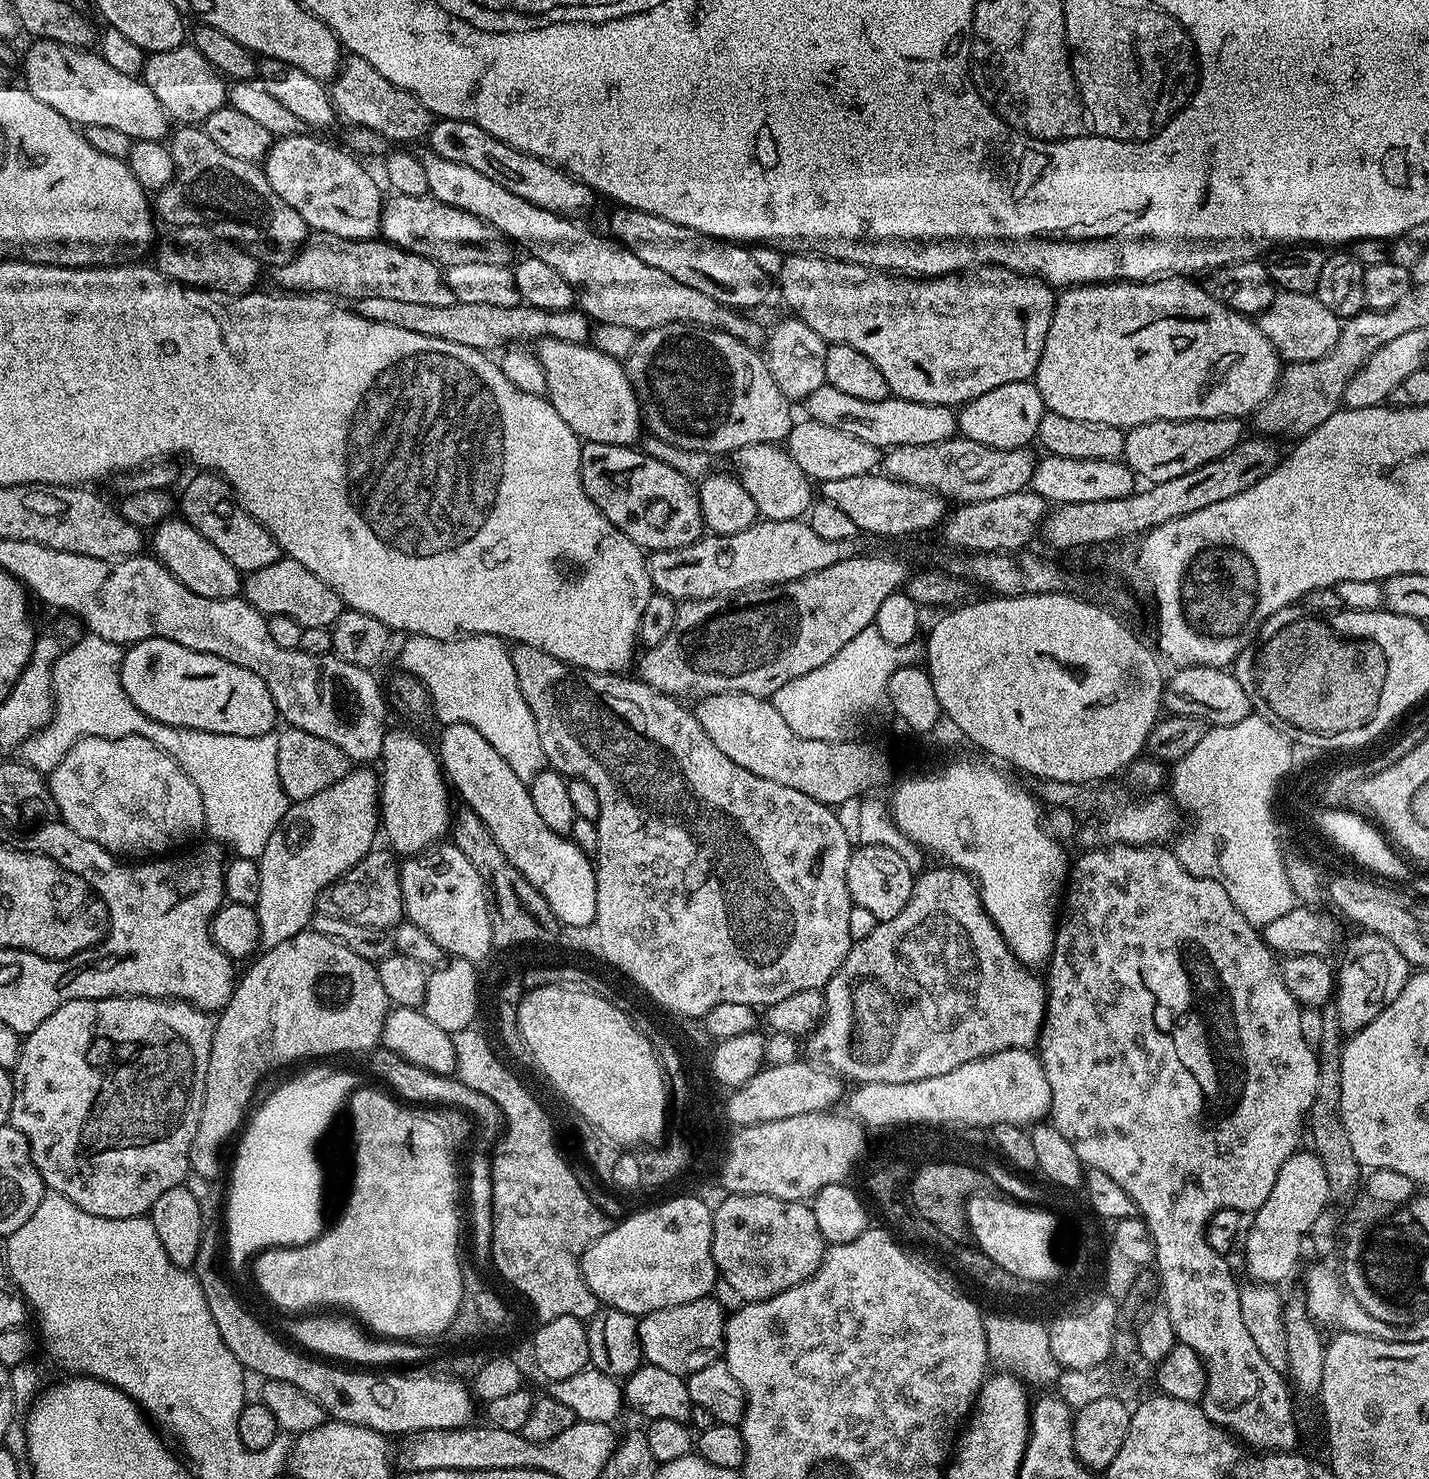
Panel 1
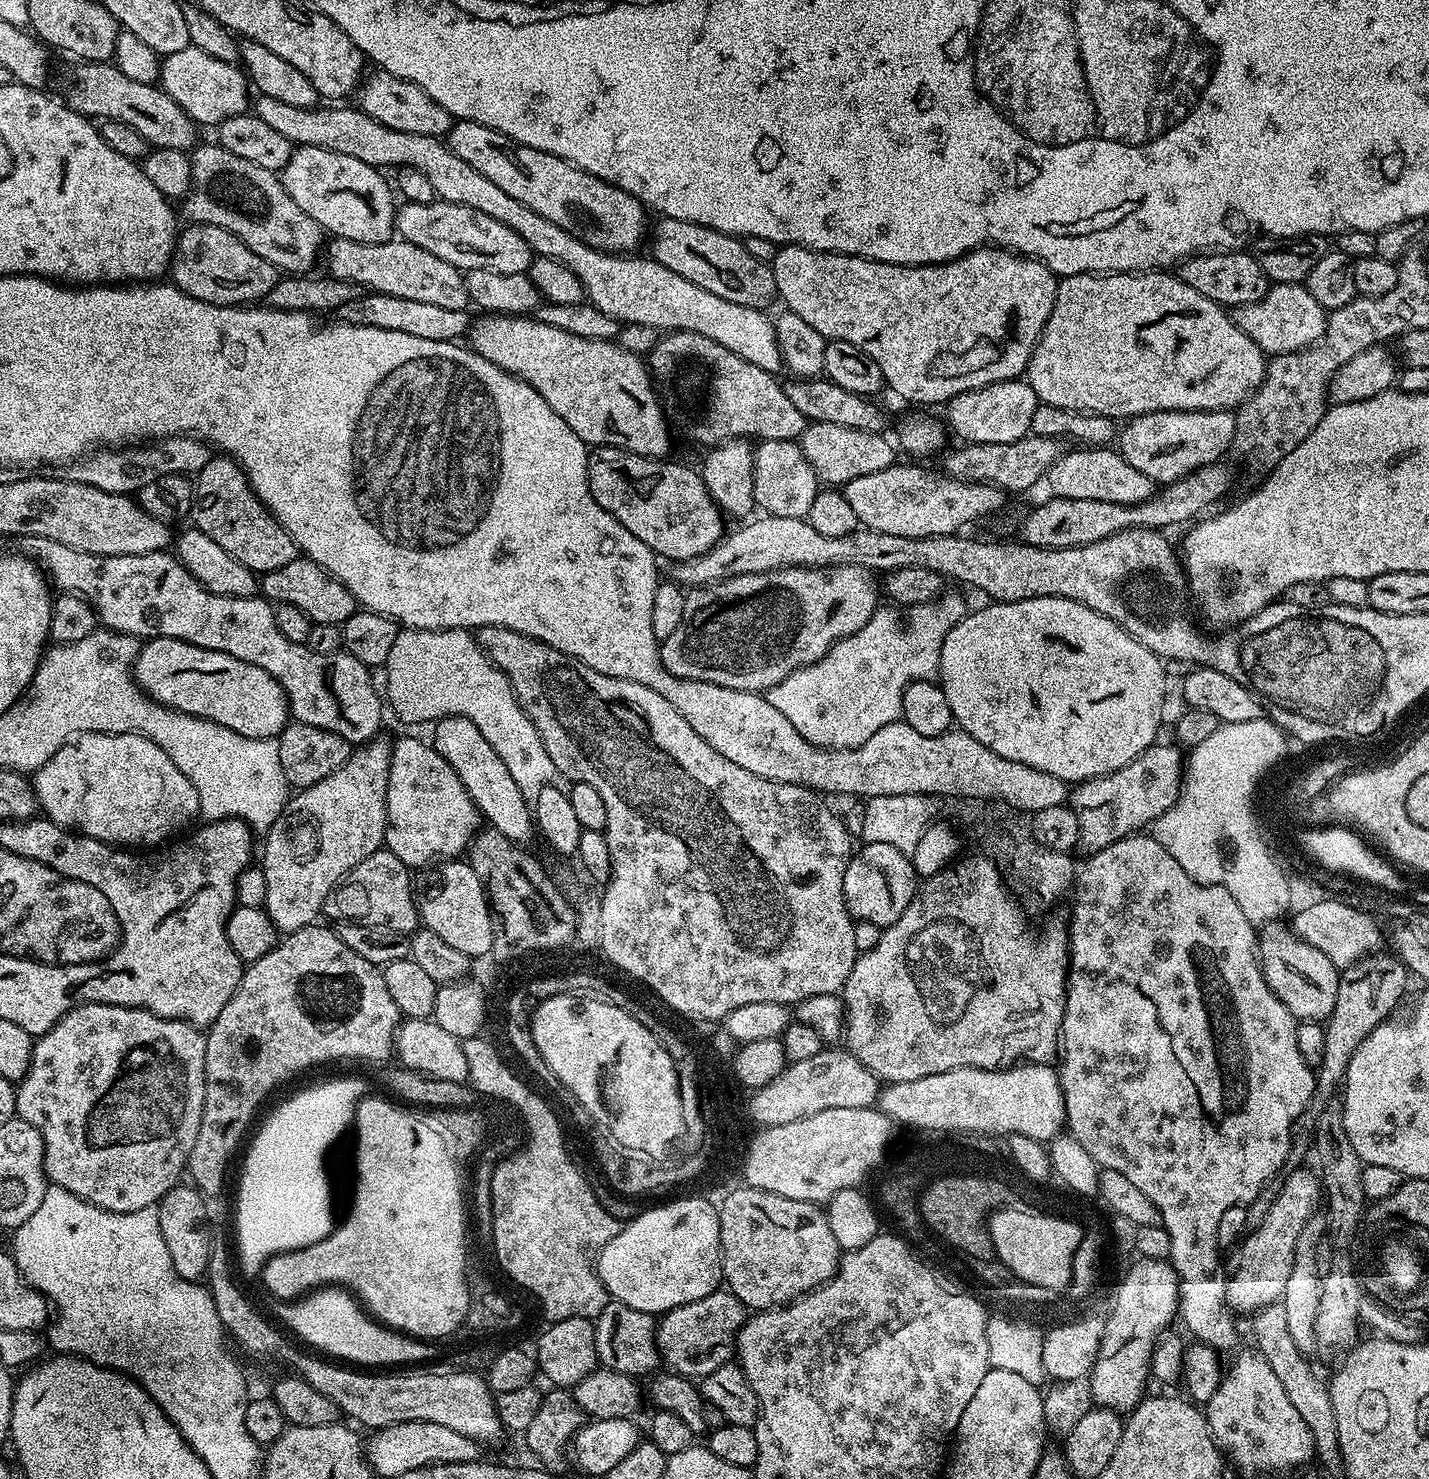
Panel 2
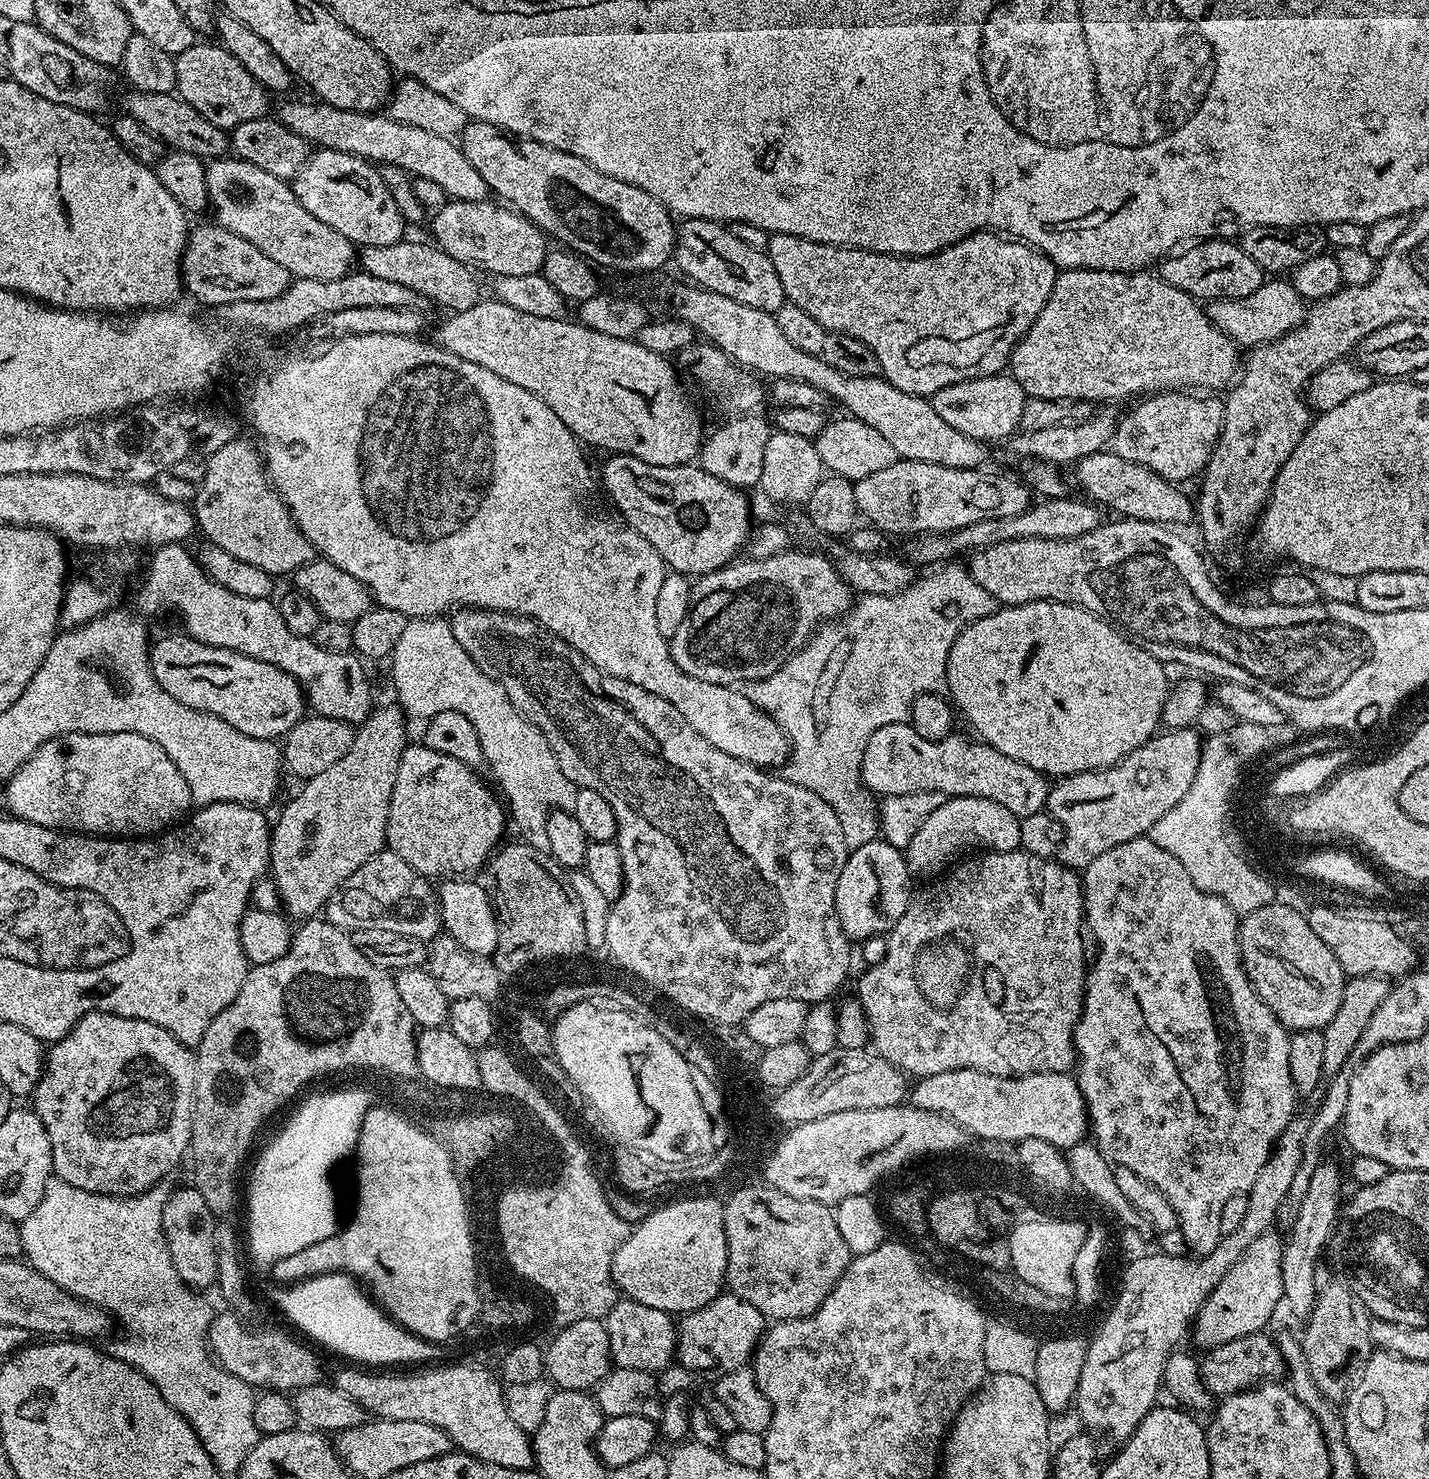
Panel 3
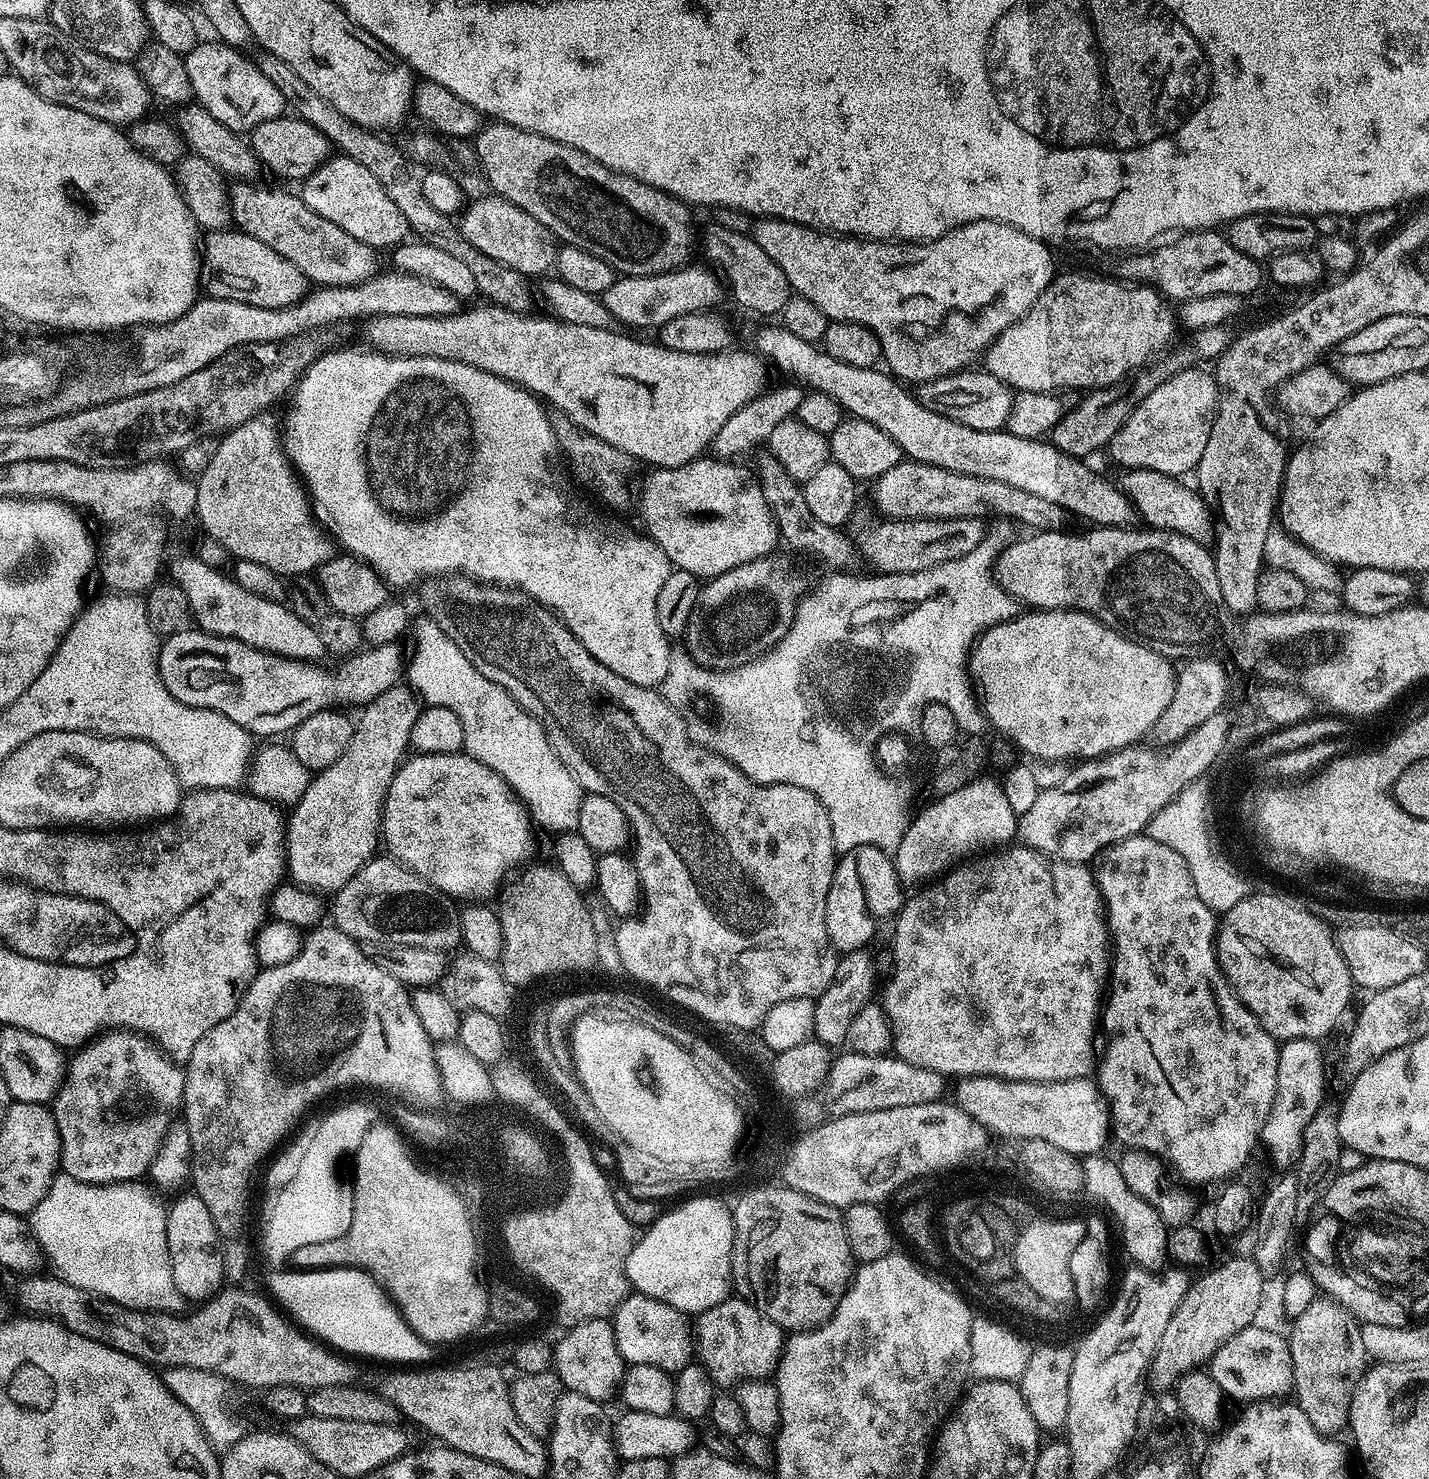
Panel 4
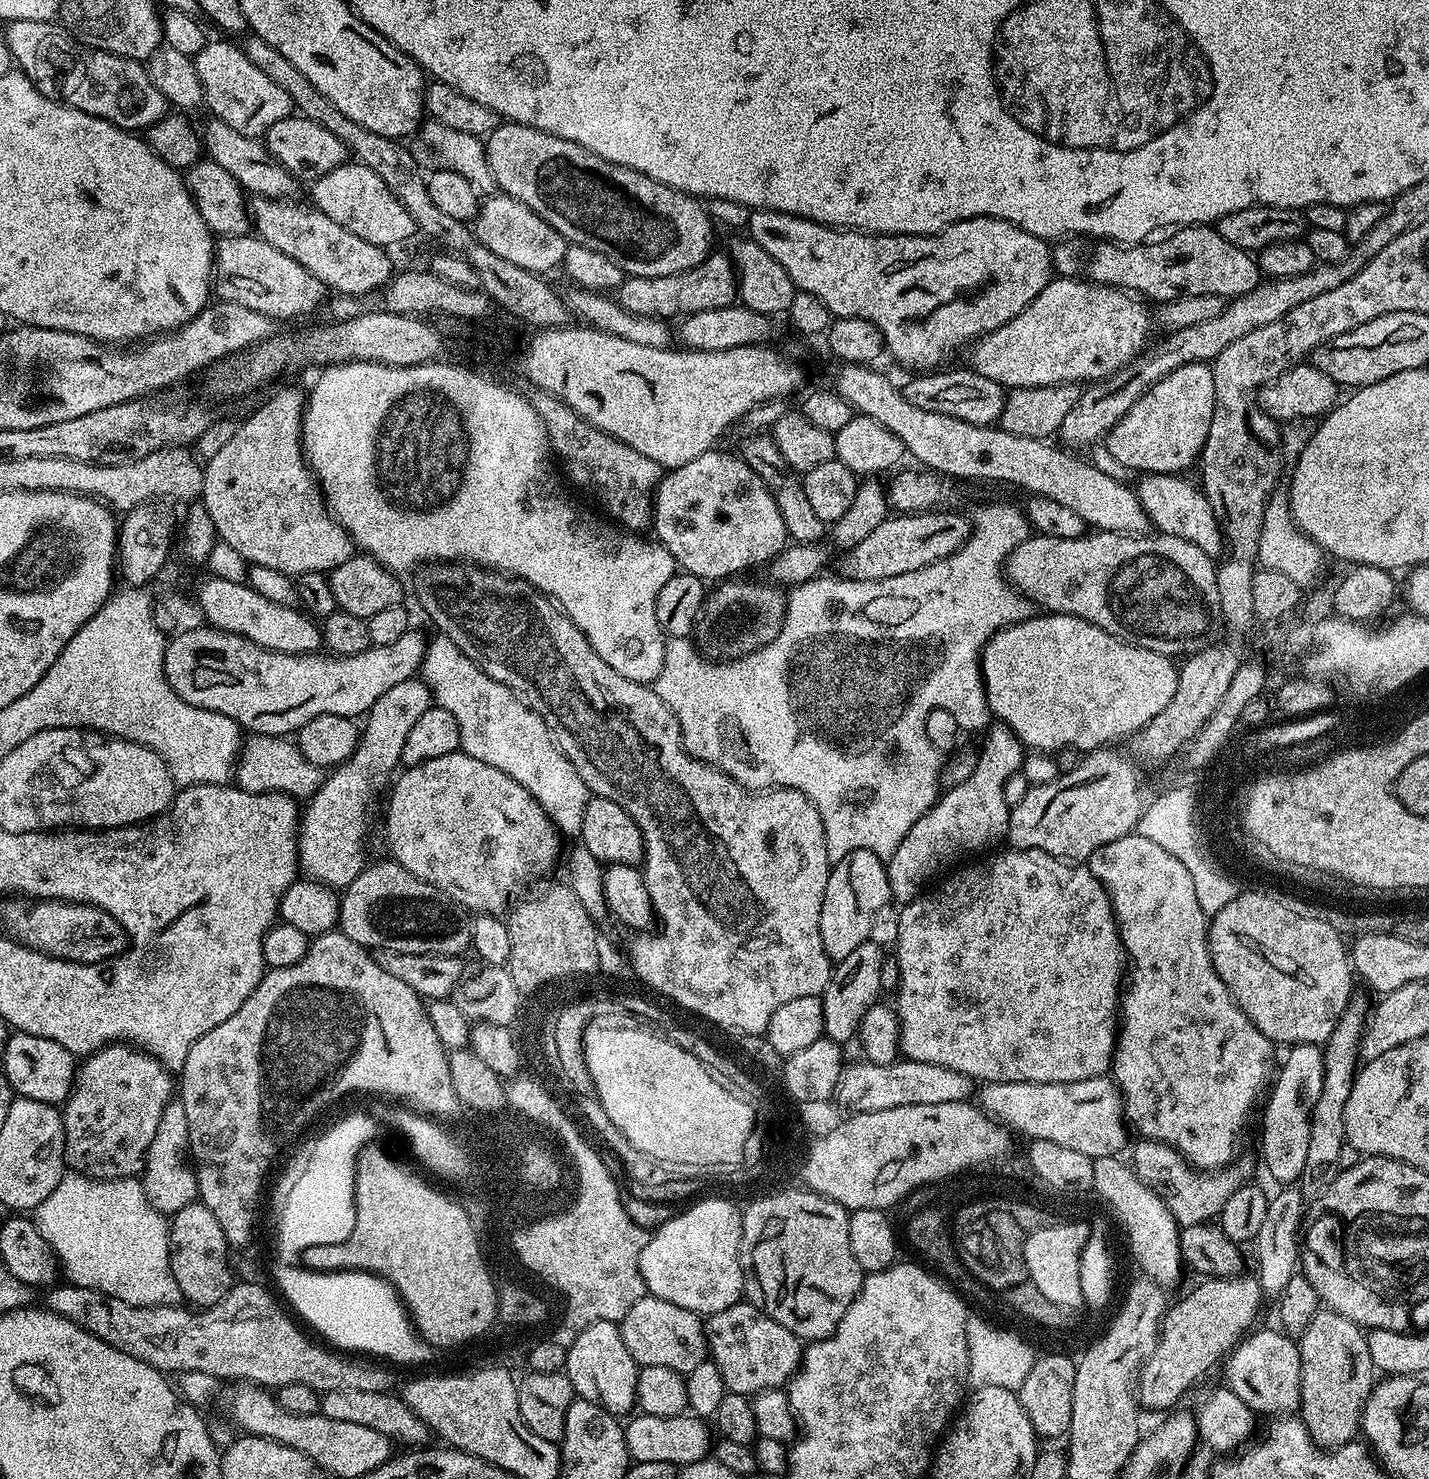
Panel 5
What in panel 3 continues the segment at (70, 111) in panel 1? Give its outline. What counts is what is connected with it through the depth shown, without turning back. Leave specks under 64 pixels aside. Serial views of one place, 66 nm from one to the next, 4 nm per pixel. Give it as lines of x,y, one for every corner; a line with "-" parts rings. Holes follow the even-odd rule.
129,91
129,96
124,100
123,111
129,116
138,118
146,130
150,130
169,149
194,154
207,162
215,160
227,153
230,148
230,136
227,131
214,122
206,122
194,106
181,100
179,95
167,92
166,94
150,94
149,92

